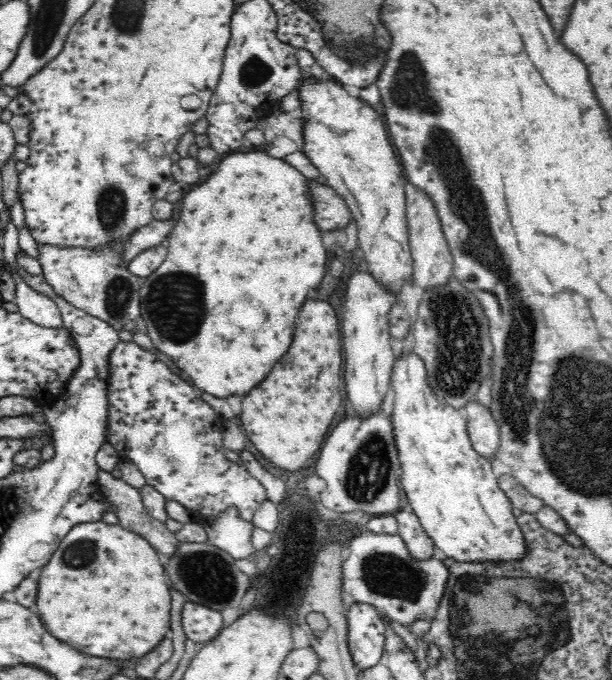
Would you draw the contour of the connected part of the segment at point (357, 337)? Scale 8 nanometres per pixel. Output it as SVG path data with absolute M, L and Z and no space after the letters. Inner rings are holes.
M369 272L355 273L347 280L346 309L342 322L344 336L344 382L350 408L360 420L366 420L380 412L391 385L391 370L395 363L390 346L387 314L396 302L396 296L388 294Z

